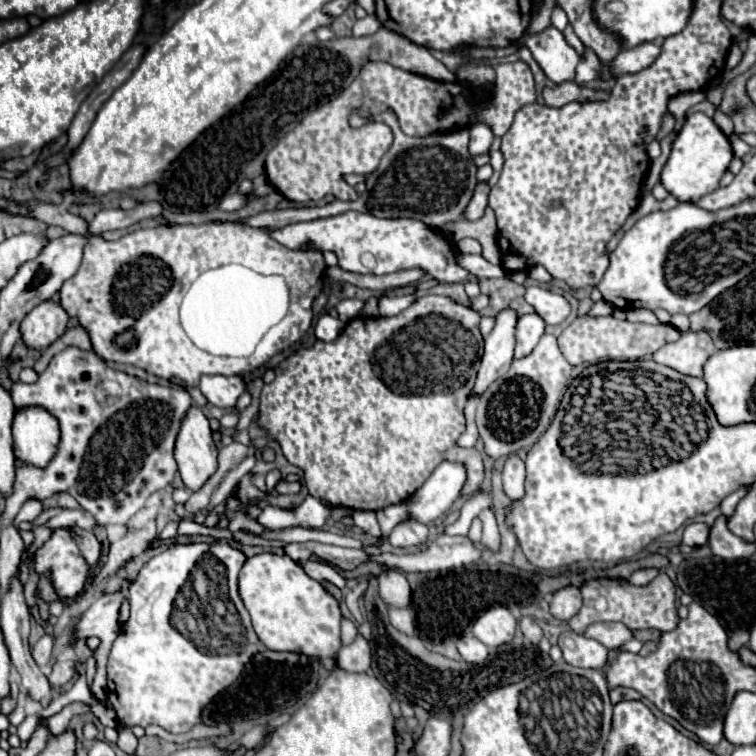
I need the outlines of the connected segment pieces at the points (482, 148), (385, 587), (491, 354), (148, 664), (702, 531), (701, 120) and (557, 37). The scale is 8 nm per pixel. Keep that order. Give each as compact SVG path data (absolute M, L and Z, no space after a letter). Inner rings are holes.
M476 122L474 126L470 126L470 146L468 148L474 156L488 152L492 140L494 140L494 134L490 126L486 126L486 122Z
M388 570L378 576L380 580L380 596L388 606L408 606L410 604L410 584L406 576L398 570Z
M504 308L496 314L496 324L484 340L484 354L480 360L480 370L472 394L482 394L500 374L506 374L506 370L510 368L516 344L516 322L518 314L512 308Z
M170 544L164 552L160 552L158 556L150 558L144 568L140 570L136 582L128 588L128 600L130 600L130 620L122 626L118 638L112 644L110 656L108 656L108 688L106 688L106 704L116 712L116 720L122 726L148 726L148 724L158 724L168 732L188 732L194 724L200 722L202 716L202 708L208 706L212 702L214 696L218 696L224 688L228 688L242 672L244 664L258 652L258 636L254 634L252 622L250 622L250 614L244 608L240 596L238 596L238 572L244 564L246 556L236 550L230 548L228 544ZM172 622L186 622L186 634L182 634Z
M690 524L684 530L684 546L696 548L696 546L704 546L708 542L708 526L706 524Z
M694 112L686 118L682 130L672 144L672 152L662 168L660 182L680 202L696 202L718 188L718 182L728 170L732 158L734 154L728 136L714 124L710 116L706 116L704 112Z
M548 26L538 34L526 32L520 44L530 48L534 60L540 64L540 68L552 82L562 84L562 82L574 80L574 74L576 74L574 70L576 70L576 64L580 62L580 56L566 42L564 34L558 28Z

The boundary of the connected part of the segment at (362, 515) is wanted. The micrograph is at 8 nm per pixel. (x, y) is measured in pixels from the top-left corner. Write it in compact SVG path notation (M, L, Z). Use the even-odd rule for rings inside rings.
M356 510L354 512L354 524L360 526L364 532L380 532L376 514L368 512L368 510Z

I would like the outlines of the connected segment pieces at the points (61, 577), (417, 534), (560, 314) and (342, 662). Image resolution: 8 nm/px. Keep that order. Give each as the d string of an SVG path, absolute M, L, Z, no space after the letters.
M56 530L52 538L34 554L36 572L50 572L60 598L76 598L84 590L88 564L80 558L76 542L68 530Z
M406 518L406 522L400 522L398 526L394 526L388 540L396 548L408 548L408 546L418 546L426 542L426 536L428 536L428 530L422 522L414 518Z
M540 286L526 288L526 302L534 306L534 310L544 318L546 324L562 324L570 314L570 304L562 294L550 292Z
M358 634L352 644L338 650L336 666L346 672L366 672L370 668L370 644Z

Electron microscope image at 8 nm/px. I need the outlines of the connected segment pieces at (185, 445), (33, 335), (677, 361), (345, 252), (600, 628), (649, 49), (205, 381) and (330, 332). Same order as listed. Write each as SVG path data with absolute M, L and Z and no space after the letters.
M190 406L174 446L178 470L188 488L198 490L216 472L216 446L208 418L198 406Z
M54 300L40 302L22 320L22 326L20 326L22 340L30 348L44 350L46 346L50 346L54 340L58 340L66 332L68 322L70 322L70 316L66 314L66 310L62 310L58 302Z
M684 332L680 340L662 346L654 352L654 360L658 364L670 366L680 374L702 376L702 368L706 360L716 352L716 346L706 332Z
M346 212L332 218L322 218L314 222L294 222L280 230L264 228L274 240L288 248L300 248L306 240L314 242L314 246L322 252L332 250L338 256L338 264L342 270L358 272L358 274L388 274L406 268L424 268L438 282L452 284L460 282L468 276L464 268L456 262L456 250L448 236L430 230L420 220L386 220L376 218L372 214Z
M594 622L582 632L586 638L598 640L608 650L614 650L632 638L632 630L620 622Z
M642 42L642 46L628 48L618 54L618 58L612 62L612 72L616 76L620 74L634 74L640 72L642 68L650 66L660 54L660 46L654 42Z
M202 376L198 388L210 404L234 408L238 396L246 390L246 384L240 376Z
M322 314L314 326L314 334L318 340L332 342L338 338L338 334L344 330L344 324L338 318L332 318L330 314Z

